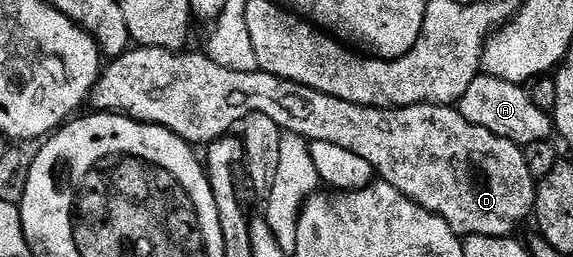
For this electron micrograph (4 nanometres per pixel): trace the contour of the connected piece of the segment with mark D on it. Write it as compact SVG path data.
M137 47L117 55L111 60L112 63L101 70L96 84L88 94L88 103L91 110L96 113L107 113L109 115L124 115L128 119L136 119L140 123L149 123L165 127L174 132L178 137L182 137L189 145L207 145L222 136L235 132L243 124L244 120L254 113L262 113L270 117L281 131L297 135L307 140L309 144L314 142L330 142L338 145L339 148L348 149L351 153L356 153L373 167L375 174L383 182L390 184L398 193L402 193L410 201L414 201L420 207L425 207L430 213L442 217L450 225L450 229L455 235L467 237L470 235L481 235L482 237L498 237L506 239L517 234L520 223L529 222L530 216L536 209L536 189L538 186L537 176L532 176L532 167L528 164L528 159L524 156L525 148L519 143L510 141L506 137L498 137L490 133L490 129L482 129L482 125L474 125L462 117L455 106L440 106L438 104L418 104L406 105L405 107L367 107L366 105L354 105L350 101L342 101L338 97L330 97L326 93L318 93L318 89L310 89L306 85L298 85L294 81L286 81L282 77L274 77L270 73L262 70L247 71L246 73L234 73L230 69L222 69L213 59L208 58L207 54L188 55L184 51L167 51L157 47Z

